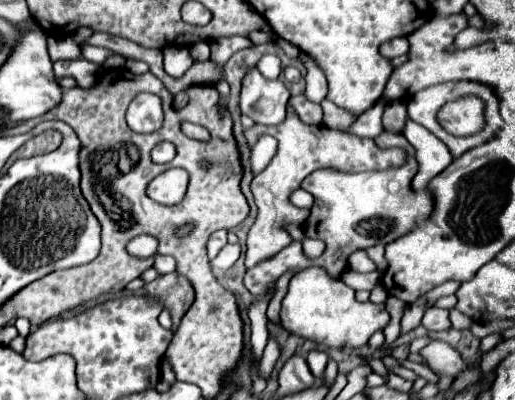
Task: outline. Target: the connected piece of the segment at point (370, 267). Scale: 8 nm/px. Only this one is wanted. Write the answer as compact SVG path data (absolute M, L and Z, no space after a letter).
M355 252L355 254L349 258L349 264L351 264L351 268L353 268L355 272L363 272L363 274L375 270L375 264L371 262L371 258L369 258L365 252Z

